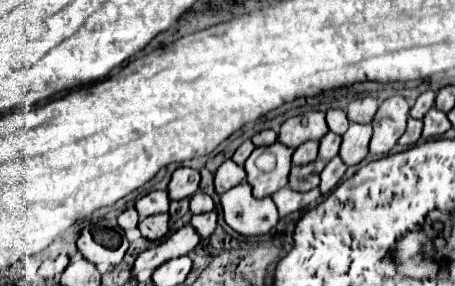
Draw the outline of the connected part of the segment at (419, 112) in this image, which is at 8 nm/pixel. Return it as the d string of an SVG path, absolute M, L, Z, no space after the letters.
M424 91L424 93L416 99L414 107L410 109L410 117L414 117L414 119L422 119L422 117L426 115L426 111L434 107L434 97L436 97L434 91Z

